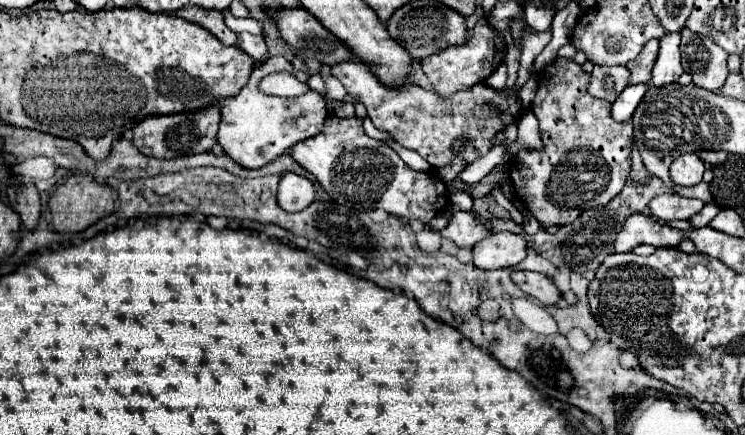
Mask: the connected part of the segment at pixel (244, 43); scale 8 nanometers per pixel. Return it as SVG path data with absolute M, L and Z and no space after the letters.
M239 33L237 35L237 45L241 49L245 49L245 53L249 57L253 57L255 61L263 61L267 57L267 47L261 35L251 35L251 33Z

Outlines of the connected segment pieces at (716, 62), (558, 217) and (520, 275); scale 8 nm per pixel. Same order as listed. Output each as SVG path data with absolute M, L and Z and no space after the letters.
M689 29L681 31L681 65L707 91L719 91L729 75L725 49Z
M557 57L539 73L539 89L531 103L531 111L539 121L543 149L525 149L509 165L509 181L515 197L531 211L543 229L573 223L583 211L607 205L625 185L631 169L633 125L611 121L611 103L595 99L587 93L589 75L573 59Z
M515 271L515 273L513 273L513 281L515 281L515 285L517 285L523 293L539 299L539 301L545 303L545 305L557 305L557 301L561 299L561 291L559 291L557 285L553 283L553 279L547 277L547 275L543 275L543 273Z

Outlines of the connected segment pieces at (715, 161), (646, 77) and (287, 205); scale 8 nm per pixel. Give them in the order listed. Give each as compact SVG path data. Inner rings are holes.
M699 151L697 155L707 165L721 165L727 159L727 153L723 153L723 151Z
M651 39L643 51L631 63L627 63L627 69L631 71L631 83L651 83L651 69L657 57L657 49L659 41Z
M285 173L279 181L277 189L277 203L281 209L295 213L303 211L311 201L315 199L313 183L307 177L301 177L297 173Z

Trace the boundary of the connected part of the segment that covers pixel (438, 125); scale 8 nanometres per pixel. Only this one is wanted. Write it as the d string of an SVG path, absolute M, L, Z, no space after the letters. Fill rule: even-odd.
M525 31L523 47L521 47L521 69L519 69L519 79L517 79L513 95L505 95L503 91L495 91L493 87L487 87L483 83L471 87L469 91L459 91L451 99L439 99L435 93L425 91L413 83L401 89L389 89L379 83L379 79L371 73L367 65L359 61L341 61L339 65L331 67L331 75L337 77L345 85L349 97L365 105L367 117L373 121L377 129L389 131L397 143L401 143L407 149L417 151L433 167L443 167L455 159L455 155L449 149L455 137L461 137L461 135L469 137L469 143L465 145L459 157L465 161L475 161L477 157L485 155L491 149L495 133L503 131L509 123L519 119L519 109L521 109L519 89L529 79L531 75L529 69L535 57L545 49L549 39L551 39L551 31L545 31L545 33Z

